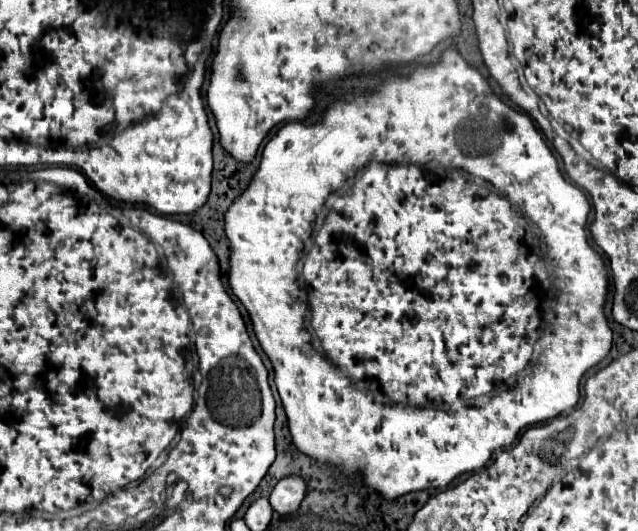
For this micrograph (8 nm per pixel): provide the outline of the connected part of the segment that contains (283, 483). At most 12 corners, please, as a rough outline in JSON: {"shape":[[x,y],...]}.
{"shape":[[291,474],[275,484],[269,500],[275,512],[293,514],[307,482]]}

